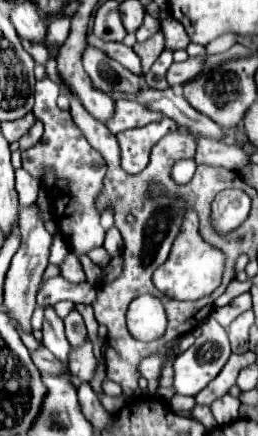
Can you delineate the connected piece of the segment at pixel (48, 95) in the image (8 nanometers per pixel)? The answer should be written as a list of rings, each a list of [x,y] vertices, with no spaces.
[[[47,75],[44,79],[36,81],[33,114],[43,122],[45,132],[33,148],[29,148],[21,154],[23,154],[23,168],[29,174],[33,174],[35,178],[41,178],[45,168],[53,168],[57,178],[69,180],[67,198],[57,200],[55,208],[53,208],[53,212],[55,212],[53,220],[71,246],[69,256],[61,264],[61,276],[69,282],[85,282],[85,272],[79,266],[77,254],[87,254],[91,248],[103,246],[105,230],[99,222],[101,212],[97,208],[97,196],[103,190],[103,178],[105,178],[107,166],[105,166],[105,160],[101,158],[101,154],[95,148],[91,148],[91,144],[83,136],[83,132],[77,128],[77,124],[73,120],[67,120],[67,112],[63,112],[57,105],[57,98],[60,94],[59,85]]]

